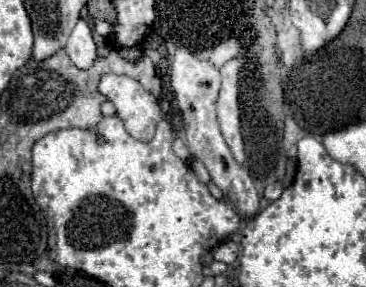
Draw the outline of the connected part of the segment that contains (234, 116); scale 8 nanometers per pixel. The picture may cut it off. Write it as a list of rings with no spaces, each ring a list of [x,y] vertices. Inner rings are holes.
[[[242,52],[240,56],[232,58],[220,68],[222,76],[222,88],[218,94],[218,122],[222,136],[226,144],[230,146],[236,162],[244,164],[246,162],[246,150],[244,150],[244,140],[240,132],[240,108],[238,108],[238,78],[230,78],[230,70],[240,70],[246,62],[248,54]]]

